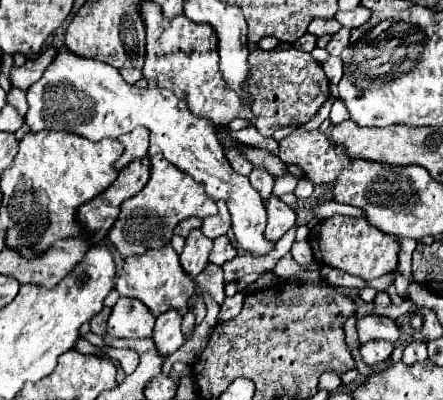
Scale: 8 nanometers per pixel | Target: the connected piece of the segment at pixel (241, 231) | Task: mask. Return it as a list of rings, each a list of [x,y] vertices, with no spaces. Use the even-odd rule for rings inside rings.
[[[60,47],[60,55],[56,55],[56,61],[52,61],[52,65],[48,67],[48,71],[42,75],[42,79],[38,79],[28,91],[28,113],[26,113],[26,123],[30,125],[30,131],[70,131],[76,135],[82,135],[90,141],[100,141],[106,137],[120,137],[128,131],[132,131],[138,125],[144,125],[146,129],[150,129],[150,153],[162,153],[172,165],[176,165],[180,171],[188,173],[192,179],[204,183],[206,193],[210,197],[214,197],[214,201],[224,199],[228,205],[228,211],[232,215],[232,229],[236,235],[236,241],[240,243],[240,247],[250,253],[250,255],[266,255],[272,251],[272,247],[276,245],[274,241],[268,241],[264,237],[264,227],[266,227],[266,207],[264,201],[260,197],[260,193],[250,185],[248,177],[244,175],[236,175],[224,155],[224,149],[216,137],[216,127],[208,121],[208,119],[200,119],[196,115],[192,115],[192,111],[188,109],[188,105],[184,101],[180,101],[170,89],[160,89],[160,87],[152,87],[152,89],[140,89],[134,87],[130,83],[126,83],[122,79],[122,75],[118,73],[118,69],[114,69],[108,63],[100,63],[94,59],[86,59],[80,55],[74,55],[72,51],[68,51],[66,47]]]

